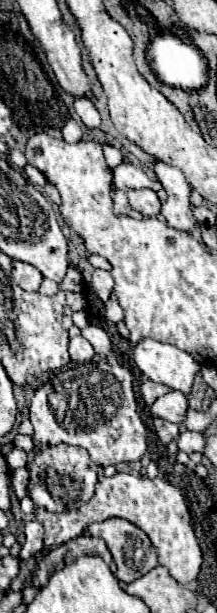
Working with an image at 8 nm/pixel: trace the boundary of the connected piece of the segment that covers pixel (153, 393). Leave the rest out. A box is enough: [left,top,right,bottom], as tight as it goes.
[141,380,169,406]

